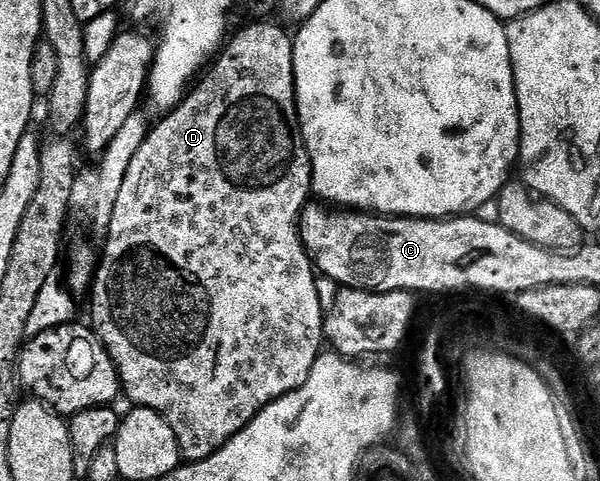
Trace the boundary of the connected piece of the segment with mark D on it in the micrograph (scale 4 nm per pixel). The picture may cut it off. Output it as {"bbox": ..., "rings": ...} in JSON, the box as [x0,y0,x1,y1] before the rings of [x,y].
{"bbox":[89,21,324,463],"rings":[[[262,21],[259,25],[250,25],[247,29],[240,30],[234,38],[232,37],[225,42],[220,56],[213,62],[213,65],[215,64],[214,70],[206,78],[203,76],[193,86],[195,89],[191,88],[186,96],[183,97],[181,103],[161,118],[162,122],[155,129],[153,126],[147,132],[144,143],[140,143],[139,149],[132,155],[132,161],[128,164],[127,173],[124,175],[120,193],[116,198],[111,225],[104,233],[106,250],[103,251],[102,257],[100,253],[100,260],[96,265],[96,276],[92,282],[92,294],[94,293],[94,298],[90,301],[91,319],[89,318],[89,320],[92,322],[94,332],[98,335],[99,342],[110,352],[110,358],[114,360],[114,365],[118,369],[120,389],[124,397],[127,397],[130,401],[134,401],[130,403],[133,403],[135,406],[143,409],[154,409],[161,417],[165,417],[168,427],[172,427],[172,431],[178,440],[179,454],[190,463],[208,459],[213,453],[223,449],[261,409],[268,407],[273,401],[280,400],[284,395],[291,393],[293,389],[299,389],[308,379],[308,375],[312,371],[312,363],[316,363],[318,354],[323,352],[324,349],[324,303],[318,294],[319,278],[316,276],[316,266],[311,261],[310,254],[302,246],[302,234],[298,231],[298,219],[302,211],[302,206],[307,204],[312,197],[312,182],[310,180],[310,156],[306,150],[306,144],[302,141],[302,133],[298,130],[298,108],[294,102],[294,38],[289,32],[286,34],[280,26],[273,25],[270,21]]]}

